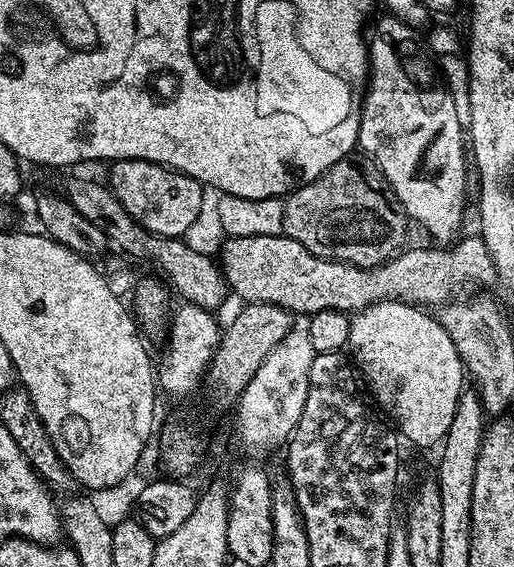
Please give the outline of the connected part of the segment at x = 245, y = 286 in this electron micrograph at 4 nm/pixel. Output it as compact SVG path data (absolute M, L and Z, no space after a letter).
M284 235L229 237L219 251L219 265L228 288L234 294L237 292L242 302L271 303L294 315L312 315L328 309L352 315L380 301L407 301L418 307L444 307L454 297L472 296L480 290L477 289L480 285L497 281L497 268L487 251L487 243L483 243L480 235L464 237L452 247L406 248L390 257L385 264L375 265L372 269L316 257L303 247L303 243Z

